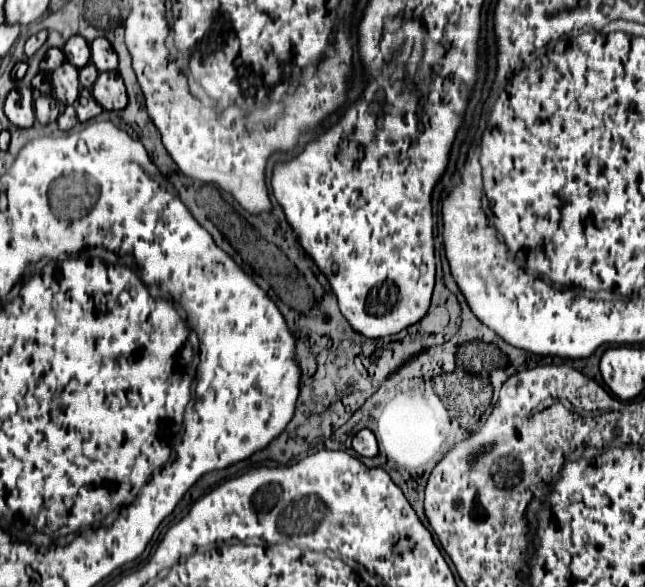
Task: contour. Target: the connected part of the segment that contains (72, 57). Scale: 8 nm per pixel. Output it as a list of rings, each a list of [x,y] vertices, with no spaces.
[[[73,35],[65,47],[63,47],[63,53],[67,57],[67,61],[71,65],[75,65],[77,69],[85,67],[89,63],[89,57],[91,57],[91,49],[89,49],[89,43],[81,37],[81,35]]]

